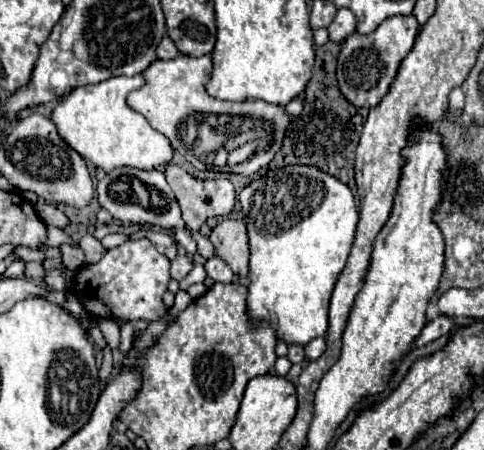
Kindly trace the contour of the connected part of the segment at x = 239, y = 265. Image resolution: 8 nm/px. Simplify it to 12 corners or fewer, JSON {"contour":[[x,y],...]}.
{"contour":[[220,221],[210,233],[218,257],[248,275],[246,223]]}

